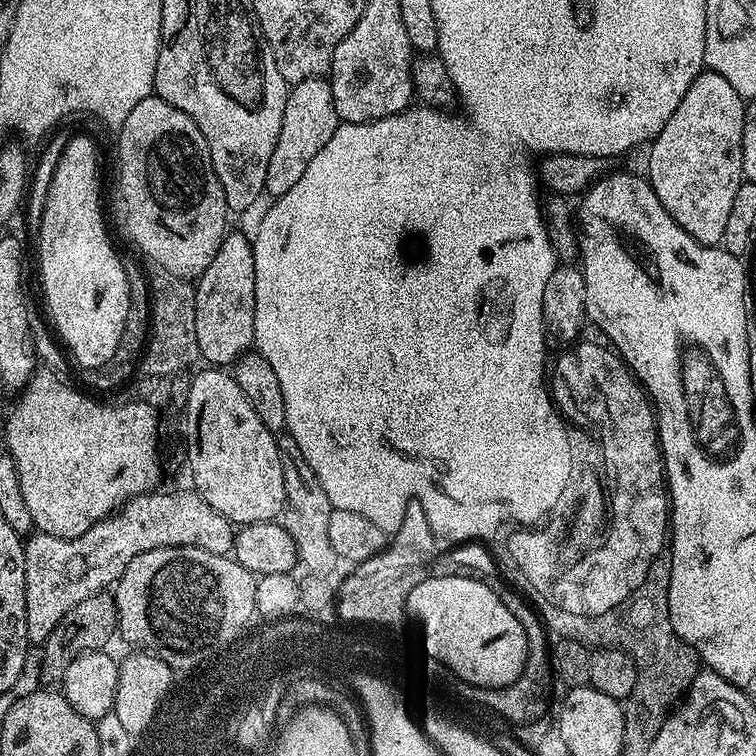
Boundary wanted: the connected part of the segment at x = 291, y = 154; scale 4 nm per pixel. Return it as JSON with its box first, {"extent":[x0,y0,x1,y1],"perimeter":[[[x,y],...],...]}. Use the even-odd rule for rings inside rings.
{"extent":[264,76,341,198],"perimeter":[[[315,76],[291,85],[286,98],[286,110],[282,114],[282,130],[278,134],[278,142],[274,142],[274,154],[270,154],[270,166],[266,166],[266,182],[264,191],[275,198],[286,194],[290,186],[298,183],[298,178],[306,174],[306,166],[310,166],[310,158],[330,142],[330,134],[341,123],[340,115],[334,110],[334,94],[332,85],[325,77]]]}

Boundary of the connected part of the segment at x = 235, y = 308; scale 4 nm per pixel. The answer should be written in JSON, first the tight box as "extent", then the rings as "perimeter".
{"extent":[194,230,254,366],"perimeter":[[[235,230],[225,235],[214,262],[195,281],[196,313],[194,330],[198,334],[200,355],[212,366],[235,365],[238,357],[253,347],[254,334],[254,250],[251,239]]]}

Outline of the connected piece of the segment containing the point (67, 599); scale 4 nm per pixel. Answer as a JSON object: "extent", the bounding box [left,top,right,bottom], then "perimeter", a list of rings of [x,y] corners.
{"extent":[24,490,234,646],"perimeter":[[[153,490],[143,496],[135,496],[127,500],[121,508],[116,509],[105,520],[100,520],[86,534],[78,538],[54,538],[45,532],[36,532],[24,540],[24,577],[26,578],[26,622],[28,623],[28,643],[42,646],[46,638],[58,626],[58,622],[70,610],[70,606],[78,606],[82,598],[90,598],[96,592],[103,592],[115,585],[120,575],[138,558],[138,554],[146,554],[146,550],[155,548],[201,548],[210,554],[227,556],[232,551],[234,525],[227,520],[210,502],[206,502],[195,492],[160,492]]]}

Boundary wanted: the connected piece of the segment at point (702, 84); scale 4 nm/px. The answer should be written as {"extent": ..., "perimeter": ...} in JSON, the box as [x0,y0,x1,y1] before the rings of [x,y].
{"extent":[646,72,746,245],"perimeter":[[[701,72],[698,78],[686,90],[686,98],[678,102],[678,110],[670,114],[670,122],[651,141],[648,152],[648,172],[646,179],[652,185],[658,202],[666,206],[666,214],[690,234],[700,244],[719,245],[726,234],[726,221],[730,219],[730,210],[734,206],[734,194],[738,194],[744,180],[742,170],[742,134],[744,133],[744,113],[746,100],[722,78],[722,74]]]}

